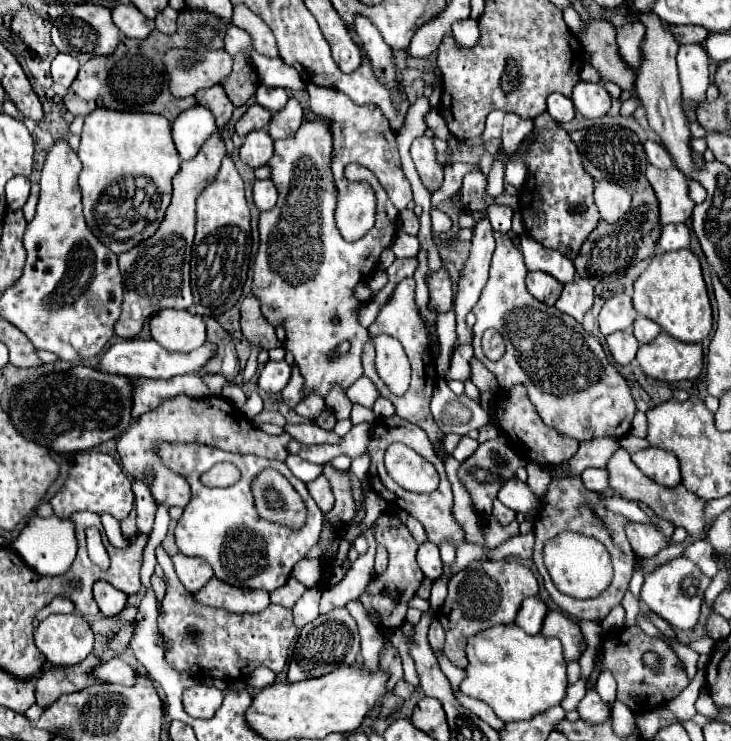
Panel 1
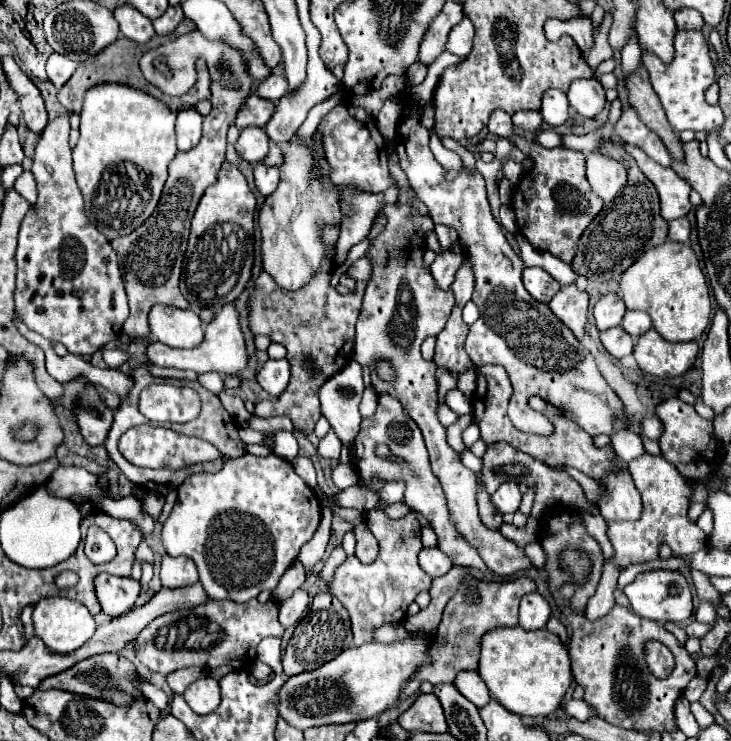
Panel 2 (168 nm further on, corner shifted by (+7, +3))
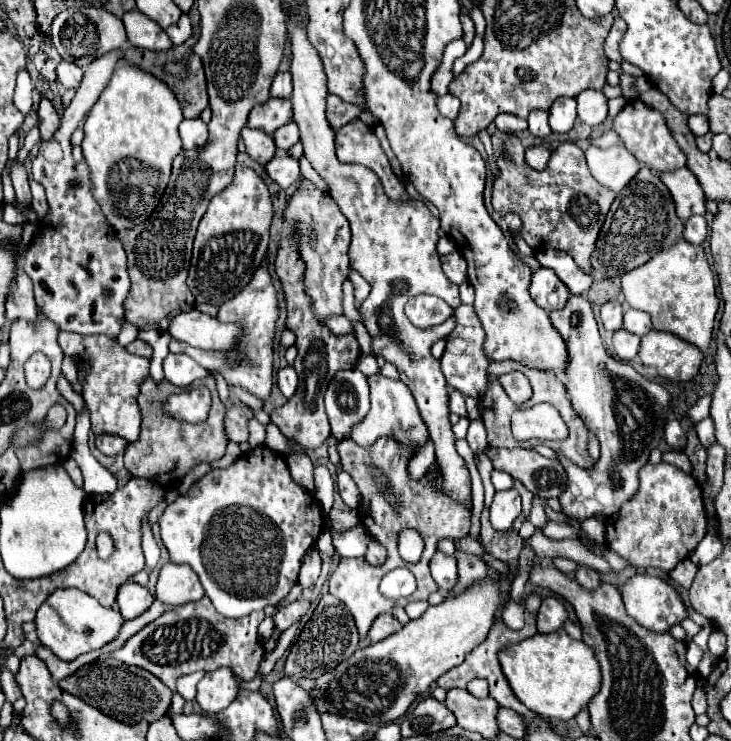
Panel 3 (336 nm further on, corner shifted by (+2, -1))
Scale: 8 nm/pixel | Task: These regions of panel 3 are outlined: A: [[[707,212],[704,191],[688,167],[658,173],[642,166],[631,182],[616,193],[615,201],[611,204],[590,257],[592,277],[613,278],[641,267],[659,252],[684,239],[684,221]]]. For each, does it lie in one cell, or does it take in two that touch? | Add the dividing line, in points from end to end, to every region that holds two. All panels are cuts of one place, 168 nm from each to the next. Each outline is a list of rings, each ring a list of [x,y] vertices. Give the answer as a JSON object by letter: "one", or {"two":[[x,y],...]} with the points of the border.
{"A":{"two":[[660,173],[660,180],[673,200],[675,213],[683,221]]}}

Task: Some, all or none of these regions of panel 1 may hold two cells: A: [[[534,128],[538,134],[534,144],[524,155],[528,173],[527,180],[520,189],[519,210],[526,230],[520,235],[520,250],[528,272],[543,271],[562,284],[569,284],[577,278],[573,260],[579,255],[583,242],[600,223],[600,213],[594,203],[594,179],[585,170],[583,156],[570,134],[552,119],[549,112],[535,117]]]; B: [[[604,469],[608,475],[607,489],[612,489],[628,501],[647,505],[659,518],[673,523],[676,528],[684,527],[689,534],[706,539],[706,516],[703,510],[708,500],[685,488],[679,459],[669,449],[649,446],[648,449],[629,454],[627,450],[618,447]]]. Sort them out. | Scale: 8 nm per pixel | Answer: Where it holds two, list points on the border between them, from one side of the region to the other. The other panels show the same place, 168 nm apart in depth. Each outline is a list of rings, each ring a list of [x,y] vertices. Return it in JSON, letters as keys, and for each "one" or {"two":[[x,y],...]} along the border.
{"A":{"two":[[526,231],[544,246],[558,250],[572,260]]},"B":{"two":[[631,454],[630,459],[632,462],[659,485],[674,487],[681,484]]}}

